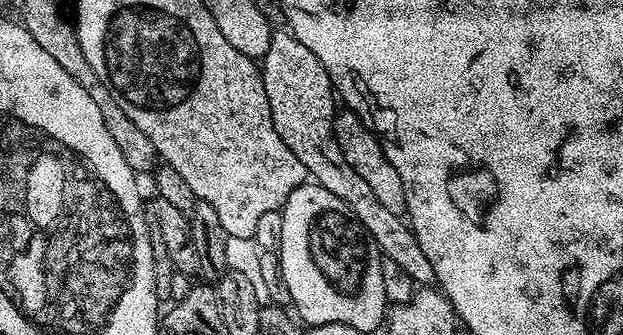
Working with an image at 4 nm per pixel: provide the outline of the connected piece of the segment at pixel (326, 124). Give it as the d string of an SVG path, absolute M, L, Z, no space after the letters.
M275 31L271 34L269 49L261 59L261 72L265 83L265 95L269 95L269 107L273 127L277 135L301 159L308 174L325 191L333 191L353 215L369 231L369 235L377 243L379 252L384 257L393 259L405 270L416 286L427 287L435 280L433 263L429 263L429 255L421 251L421 243L415 233L409 228L408 222L403 217L393 215L373 195L369 183L353 171L349 163L345 163L345 155L341 155L341 147L337 147L335 138L335 114L337 112L337 94L331 83L331 76L321 67L321 59L301 43L290 31Z

